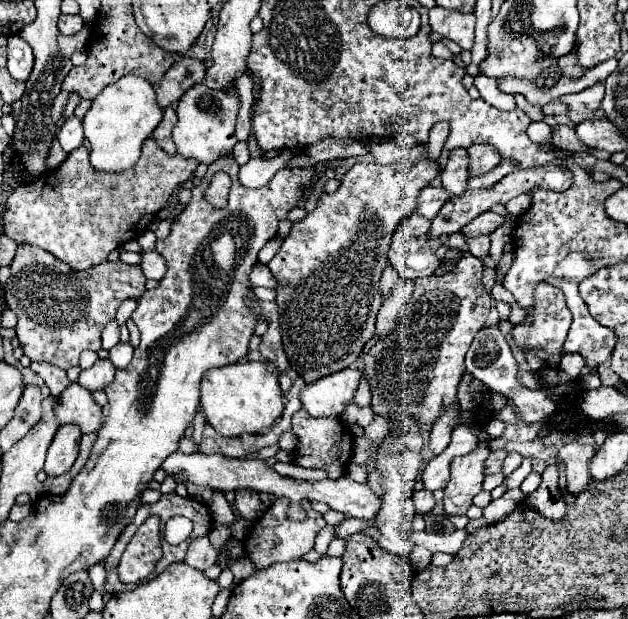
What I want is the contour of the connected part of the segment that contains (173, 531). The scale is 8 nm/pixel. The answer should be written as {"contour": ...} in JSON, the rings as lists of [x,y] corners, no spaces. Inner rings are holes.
{"contour":[[[173,516],[173,518],[169,518],[167,520],[167,524],[165,524],[165,540],[169,542],[169,544],[173,544],[173,546],[177,546],[177,544],[181,544],[181,542],[185,542],[187,538],[189,538],[189,534],[191,534],[191,520],[189,518],[185,518],[185,516]]]}

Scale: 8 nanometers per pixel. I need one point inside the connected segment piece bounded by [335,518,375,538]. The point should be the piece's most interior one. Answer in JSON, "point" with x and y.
{"point":[347,527]}

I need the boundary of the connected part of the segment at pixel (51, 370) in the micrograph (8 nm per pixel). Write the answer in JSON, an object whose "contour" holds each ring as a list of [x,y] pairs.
{"contour":[[[31,362],[31,368],[45,380],[47,388],[51,390],[51,394],[61,394],[63,388],[69,386],[67,374],[65,370],[53,366],[53,364],[45,364],[45,362]]]}

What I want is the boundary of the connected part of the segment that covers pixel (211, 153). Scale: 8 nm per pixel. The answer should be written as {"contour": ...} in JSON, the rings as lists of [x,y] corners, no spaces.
{"contour":[[[197,84],[195,88],[189,88],[183,94],[175,112],[177,112],[177,124],[173,126],[173,142],[177,146],[177,154],[207,164],[219,158],[227,158],[227,154],[233,150],[237,142],[235,118],[239,112],[239,96],[235,88],[211,90],[205,84]]]}

